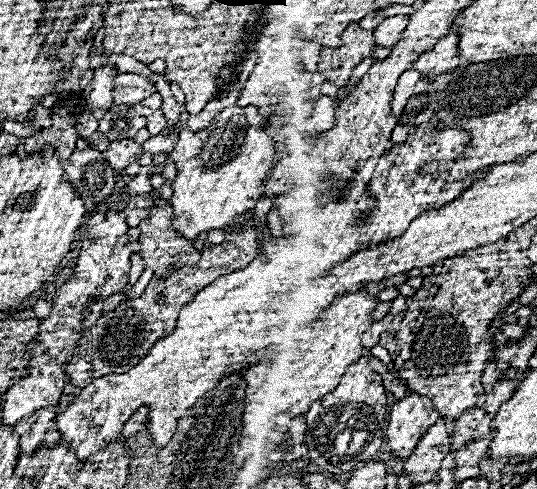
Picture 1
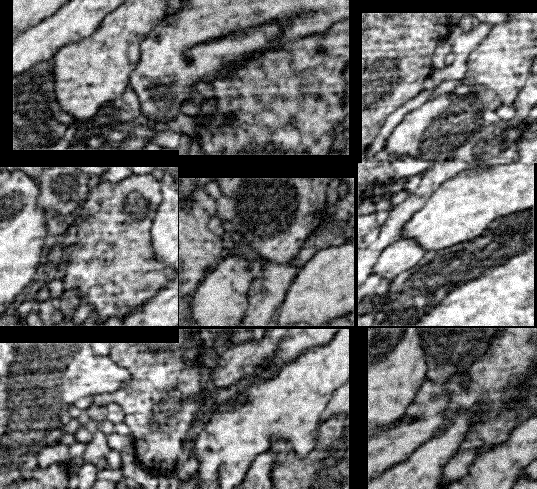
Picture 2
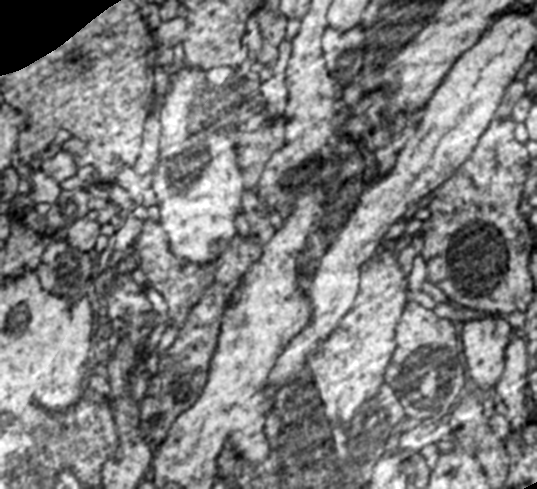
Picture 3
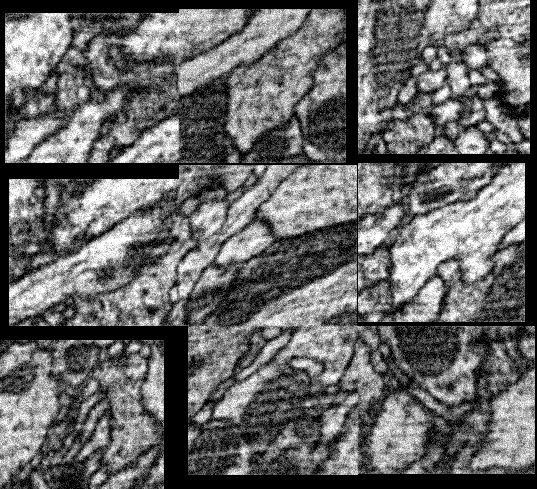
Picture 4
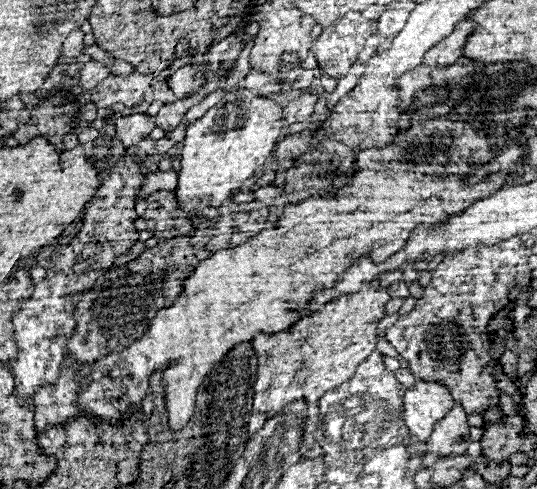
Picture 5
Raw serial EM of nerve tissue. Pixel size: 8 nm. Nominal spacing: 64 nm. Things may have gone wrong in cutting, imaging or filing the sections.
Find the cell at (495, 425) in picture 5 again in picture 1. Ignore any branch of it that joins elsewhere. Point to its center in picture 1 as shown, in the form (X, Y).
(472, 461)

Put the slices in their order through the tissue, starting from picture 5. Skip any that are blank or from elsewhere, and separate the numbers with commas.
5, 1, 3, 4, 2

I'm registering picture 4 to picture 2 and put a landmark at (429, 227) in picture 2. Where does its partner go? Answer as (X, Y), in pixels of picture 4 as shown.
(274, 218)

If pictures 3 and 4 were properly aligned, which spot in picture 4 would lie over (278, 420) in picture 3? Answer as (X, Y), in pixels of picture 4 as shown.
(184, 104)

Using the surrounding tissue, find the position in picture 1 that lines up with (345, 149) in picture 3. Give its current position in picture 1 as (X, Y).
(368, 190)

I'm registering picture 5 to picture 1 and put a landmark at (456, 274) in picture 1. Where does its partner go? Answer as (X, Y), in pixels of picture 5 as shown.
(457, 276)

